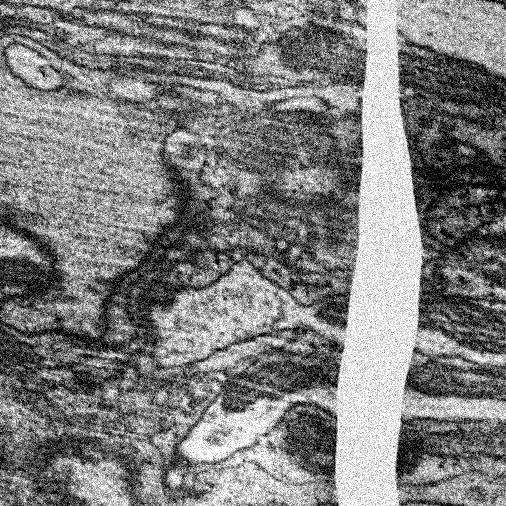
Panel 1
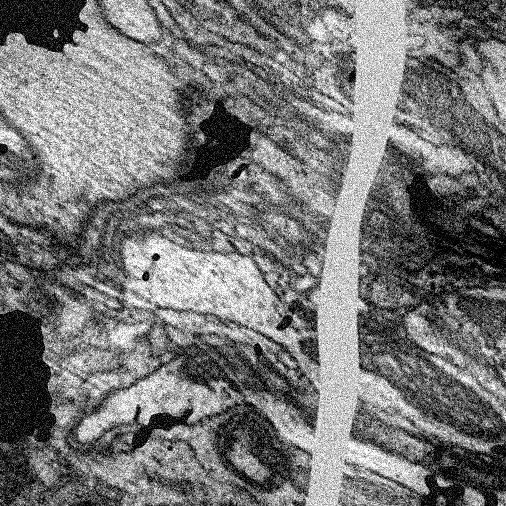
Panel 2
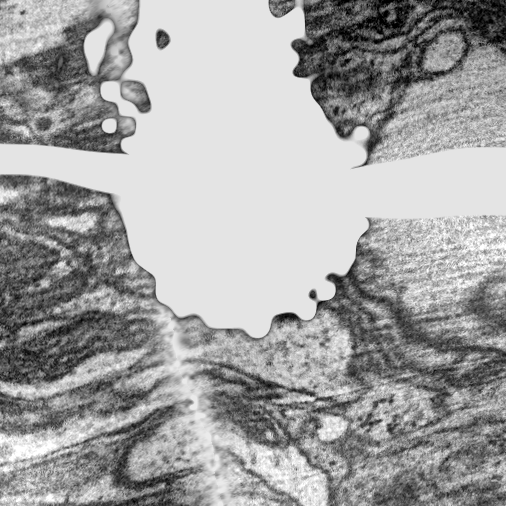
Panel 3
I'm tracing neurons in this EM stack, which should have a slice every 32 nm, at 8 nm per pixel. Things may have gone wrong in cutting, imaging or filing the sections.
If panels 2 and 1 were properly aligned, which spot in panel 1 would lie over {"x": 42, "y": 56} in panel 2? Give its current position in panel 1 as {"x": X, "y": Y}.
{"x": 8, "y": 145}

